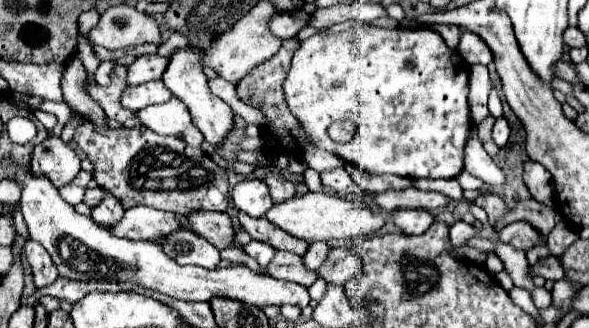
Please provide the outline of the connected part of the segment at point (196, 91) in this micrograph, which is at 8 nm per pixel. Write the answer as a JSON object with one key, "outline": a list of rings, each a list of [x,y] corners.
{"outline":[[[192,48],[174,50],[174,54],[170,56],[170,62],[168,62],[168,68],[162,76],[162,82],[176,98],[180,98],[188,106],[188,110],[192,114],[192,122],[198,126],[198,130],[204,134],[204,138],[210,144],[218,144],[230,132],[230,128],[234,126],[232,108],[222,98],[218,98],[216,94],[210,92],[208,78],[204,74],[202,54],[198,50],[192,50]]]}

